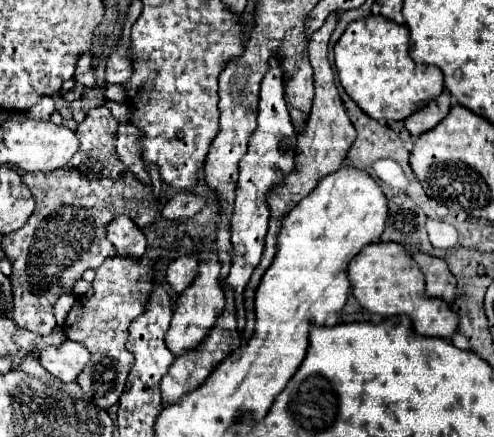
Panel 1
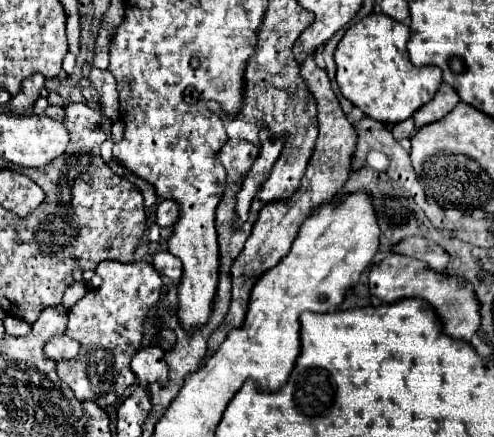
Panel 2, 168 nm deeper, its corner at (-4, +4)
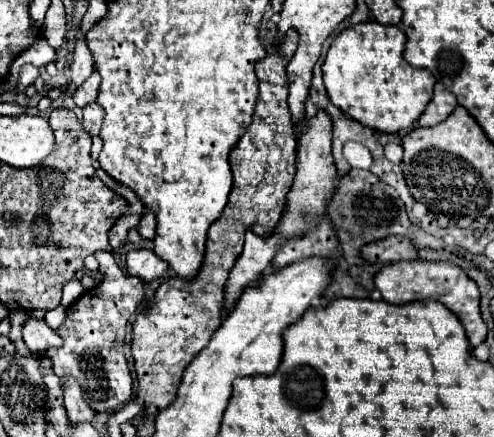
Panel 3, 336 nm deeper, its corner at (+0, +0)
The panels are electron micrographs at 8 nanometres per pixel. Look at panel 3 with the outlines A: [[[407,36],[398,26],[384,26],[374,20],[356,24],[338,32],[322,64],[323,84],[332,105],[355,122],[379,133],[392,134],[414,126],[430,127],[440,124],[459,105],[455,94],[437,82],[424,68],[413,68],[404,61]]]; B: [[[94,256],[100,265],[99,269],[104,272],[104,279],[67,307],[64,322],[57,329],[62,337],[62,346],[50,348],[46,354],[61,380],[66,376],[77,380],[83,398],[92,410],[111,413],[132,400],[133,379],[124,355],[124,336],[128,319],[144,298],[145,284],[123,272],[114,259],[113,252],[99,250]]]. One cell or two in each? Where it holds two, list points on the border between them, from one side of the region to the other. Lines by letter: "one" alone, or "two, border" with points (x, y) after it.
A: two, border (437, 82), (433, 86), (432, 96), (417, 119), (416, 125)
B: one

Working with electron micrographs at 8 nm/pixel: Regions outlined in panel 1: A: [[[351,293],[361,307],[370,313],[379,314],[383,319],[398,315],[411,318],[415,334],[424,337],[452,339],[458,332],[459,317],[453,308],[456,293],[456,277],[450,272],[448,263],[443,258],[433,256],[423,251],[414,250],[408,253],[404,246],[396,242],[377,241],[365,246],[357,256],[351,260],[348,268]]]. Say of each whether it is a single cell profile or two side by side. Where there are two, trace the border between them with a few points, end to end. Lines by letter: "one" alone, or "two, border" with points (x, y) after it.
A: two, border (411, 253), (425, 279), (426, 291), (431, 296), (441, 297), (452, 305)

